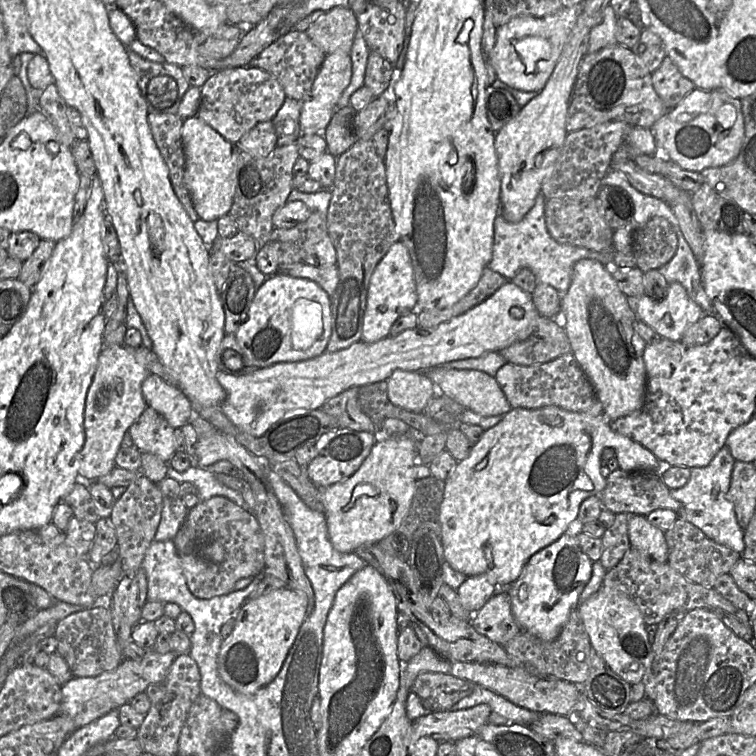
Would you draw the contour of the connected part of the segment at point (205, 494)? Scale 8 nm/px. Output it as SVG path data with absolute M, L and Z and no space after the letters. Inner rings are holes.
M194 465L184 472L179 472L168 466L167 476L179 483L190 482L197 488L197 495L200 502L210 499L213 496L224 496L248 511L249 507L242 494L220 483L215 475L197 465Z

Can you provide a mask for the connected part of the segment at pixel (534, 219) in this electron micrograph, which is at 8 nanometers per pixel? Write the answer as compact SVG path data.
M542 192L536 197L534 206L517 223L506 221L499 213L494 222L494 241L492 258L487 267L511 281L523 267L532 270L537 284L547 284L554 287L559 296L566 293L570 287L573 267L581 259L589 258L610 267L614 259L614 250L610 252L596 252L583 247L558 243L552 238L546 227L545 197Z

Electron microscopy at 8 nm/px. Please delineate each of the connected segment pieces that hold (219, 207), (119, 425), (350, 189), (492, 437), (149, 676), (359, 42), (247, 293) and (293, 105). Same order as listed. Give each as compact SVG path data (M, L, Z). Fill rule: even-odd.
M193 116L184 120L181 138L185 154L183 183L187 188L199 219L218 220L227 215L235 193L235 145L223 138L202 119Z
M105 345L101 350L85 401L85 443L78 458L81 480L96 481L116 467L115 457L122 446L124 434L148 407L142 394L142 384L149 374L136 361L128 346Z
M357 140L345 153L337 157L332 197L327 212L327 232L337 254L339 282L331 297L331 336L327 352L335 352L361 341L363 319L371 275L390 247L399 241L390 207L385 163L375 150L372 140Z
M556 406L539 409L511 408L495 426L484 431L482 438L476 443L469 456L456 465L451 476L445 480L443 500L440 505L441 542L445 561L467 577L484 574L489 581L498 587L509 588L521 575L521 572L532 555L547 547L566 533L571 523L577 518L581 503L590 496L598 496L606 486L606 477L601 472L601 453L604 448L611 447L616 452L619 468L623 471L658 471L660 461L641 444L613 431L606 416L592 416L582 412L571 412Z
M155 650L147 651L141 660L123 659L113 671L104 672L93 677L77 677L61 686L62 700L57 715L71 717L77 728L88 725L112 710L130 703L139 693L144 692L153 683L163 680L177 655L173 652L164 654Z
M357 29L352 44L352 49L350 52L351 62L352 62L351 80L348 87L343 91L337 102L337 109L348 107L351 95L359 88L364 86L364 78L365 78L369 52L370 52L369 47L363 35Z
M232 264L229 277L221 292L226 334L235 335L246 321L256 290L250 274L239 264Z
M286 97L272 123L276 133L277 146L286 146L297 141L300 135L300 111L302 101Z

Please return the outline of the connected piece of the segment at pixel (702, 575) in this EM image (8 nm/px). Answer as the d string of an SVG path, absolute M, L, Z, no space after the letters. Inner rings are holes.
M682 518L664 532L664 538L668 547L667 563L687 580L702 586L713 588L716 579L729 573L741 558L740 553L711 540L702 530Z

